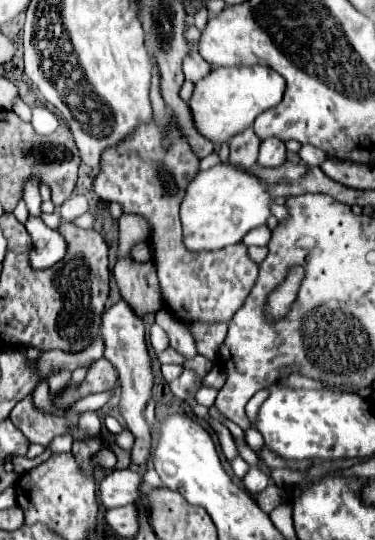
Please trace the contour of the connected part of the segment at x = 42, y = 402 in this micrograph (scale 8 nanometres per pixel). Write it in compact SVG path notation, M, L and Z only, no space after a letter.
M39 379L35 389L33 389L33 403L37 409L45 411L45 413L53 413L55 407L51 405L49 401L49 385L47 385L47 379Z

